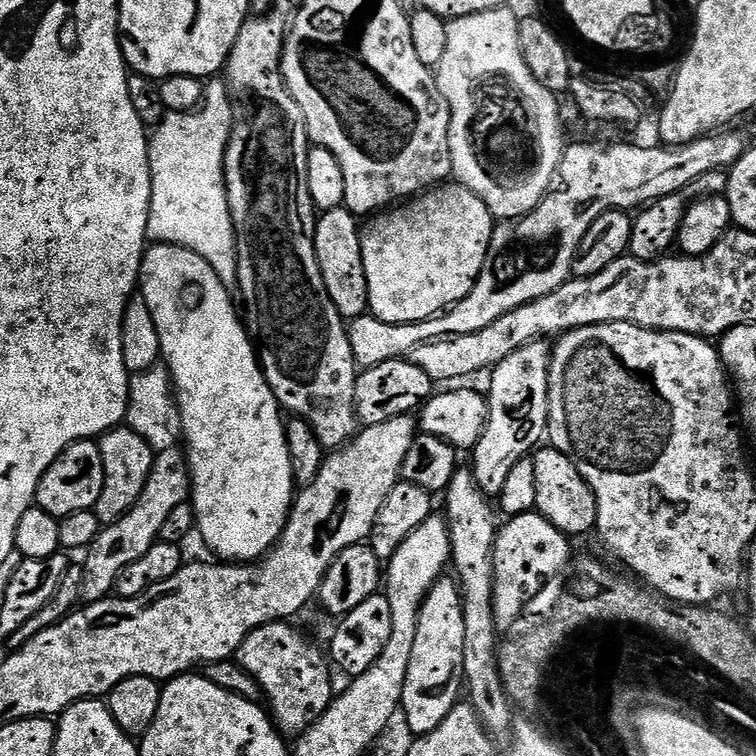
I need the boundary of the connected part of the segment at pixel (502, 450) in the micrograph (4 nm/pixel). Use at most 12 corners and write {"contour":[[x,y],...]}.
{"contour":[[532,340],[491,369],[488,421],[471,449],[499,497],[548,431],[552,344]]}

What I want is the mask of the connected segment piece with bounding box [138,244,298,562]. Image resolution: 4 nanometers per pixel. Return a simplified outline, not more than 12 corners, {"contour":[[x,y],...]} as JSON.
{"contour":[[152,244],[158,326],[221,561],[279,542],[298,485],[285,417],[229,285]]}

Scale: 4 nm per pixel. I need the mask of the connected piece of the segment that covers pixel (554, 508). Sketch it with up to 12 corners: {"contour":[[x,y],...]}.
{"contour":[[544,446],[534,462],[535,511],[569,538],[596,527],[578,466]]}

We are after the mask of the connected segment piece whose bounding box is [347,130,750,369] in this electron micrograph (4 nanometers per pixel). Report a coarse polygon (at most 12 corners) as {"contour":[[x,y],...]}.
{"contour":[[740,132],[569,143],[558,187],[493,227],[466,298],[347,325],[361,369],[480,332],[558,290],[602,214],[731,169]]}

